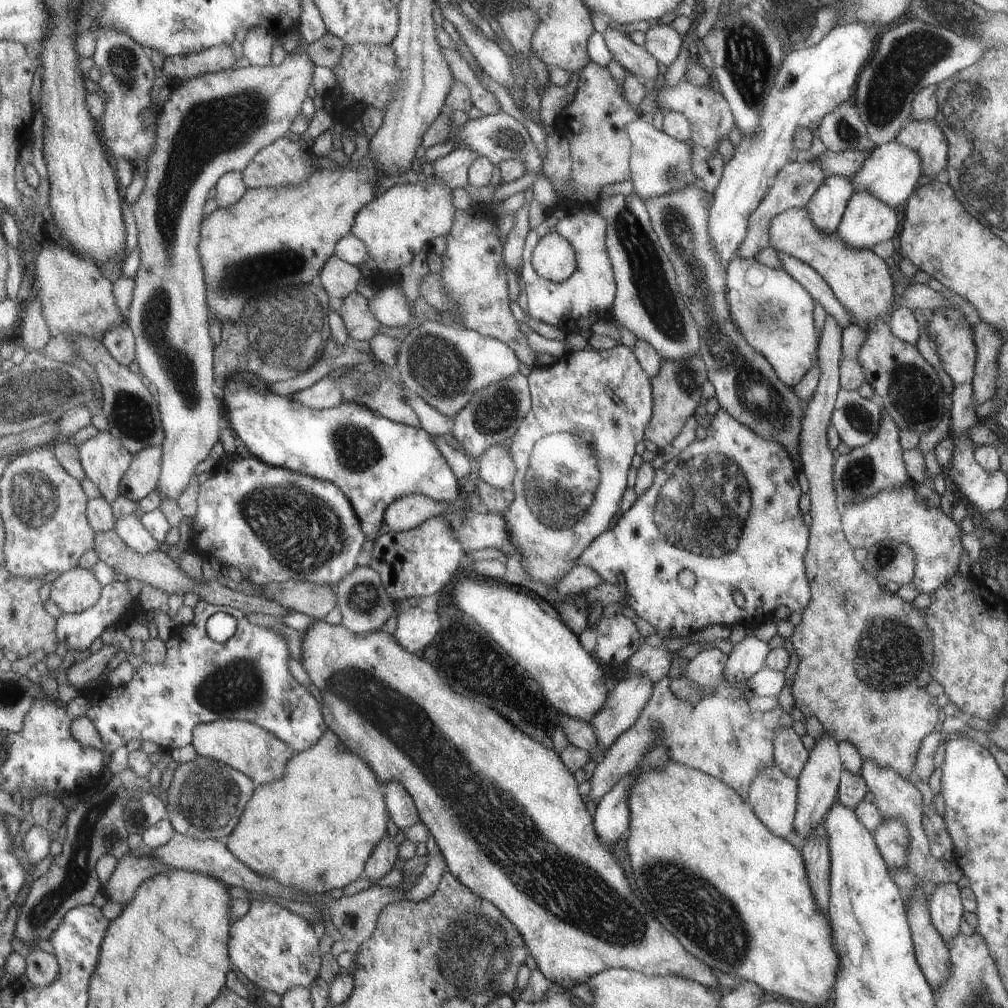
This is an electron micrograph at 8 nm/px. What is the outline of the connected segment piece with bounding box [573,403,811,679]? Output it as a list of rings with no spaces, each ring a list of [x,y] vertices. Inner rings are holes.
[[[711,404],[711,412],[714,416],[713,420],[709,422],[706,429],[707,435],[703,440],[695,440],[689,442],[683,450],[676,453],[677,456],[665,458],[665,462],[661,468],[654,470],[654,478],[652,479],[649,487],[635,498],[633,505],[623,512],[617,520],[617,524],[609,530],[601,532],[600,536],[577,556],[573,566],[587,566],[594,572],[599,574],[603,582],[608,584],[617,584],[617,576],[622,574],[626,579],[625,594],[627,594],[624,605],[631,611],[634,611],[638,617],[645,620],[655,628],[656,635],[663,639],[663,644],[667,646],[669,654],[671,654],[671,666],[666,676],[671,679],[677,679],[677,676],[683,672],[683,664],[685,658],[678,654],[678,647],[683,645],[688,638],[689,634],[697,634],[702,632],[707,626],[715,624],[731,628],[739,624],[741,627],[748,628],[749,626],[758,627],[765,618],[772,618],[773,612],[777,606],[784,606],[789,608],[790,612],[801,612],[808,606],[811,600],[811,585],[807,573],[805,572],[804,554],[807,550],[807,526],[801,520],[801,512],[797,506],[797,498],[799,498],[799,486],[797,486],[796,472],[793,468],[792,460],[789,452],[775,442],[773,438],[761,438],[759,434],[755,434],[749,428],[741,425],[739,421],[733,420],[725,408]],[[687,569],[693,573],[695,577],[695,584],[691,588],[684,588],[677,582],[677,574],[681,570]],[[739,591],[745,600],[743,608],[738,608],[733,602],[732,592]]]

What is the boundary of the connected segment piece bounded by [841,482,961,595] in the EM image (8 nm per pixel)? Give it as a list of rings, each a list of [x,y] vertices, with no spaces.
[[[903,482],[899,488],[891,491],[880,491],[875,496],[841,506],[841,524],[844,535],[853,548],[868,549],[883,542],[892,540],[911,548],[914,556],[914,578],[910,583],[917,592],[930,595],[935,588],[941,588],[953,576],[959,564],[961,554],[961,534],[953,520],[943,513],[941,506],[931,506],[917,498],[912,483]]]

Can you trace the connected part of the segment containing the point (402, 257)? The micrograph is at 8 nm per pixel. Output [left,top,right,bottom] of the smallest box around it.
[350,179,456,282]

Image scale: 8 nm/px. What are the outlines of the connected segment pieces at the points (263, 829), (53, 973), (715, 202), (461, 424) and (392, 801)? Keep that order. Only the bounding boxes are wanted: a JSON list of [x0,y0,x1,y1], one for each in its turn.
[[223,727,387,893],[26,949,60,987],[709,20,873,264],[452,372,531,460],[385,780,419,830]]

